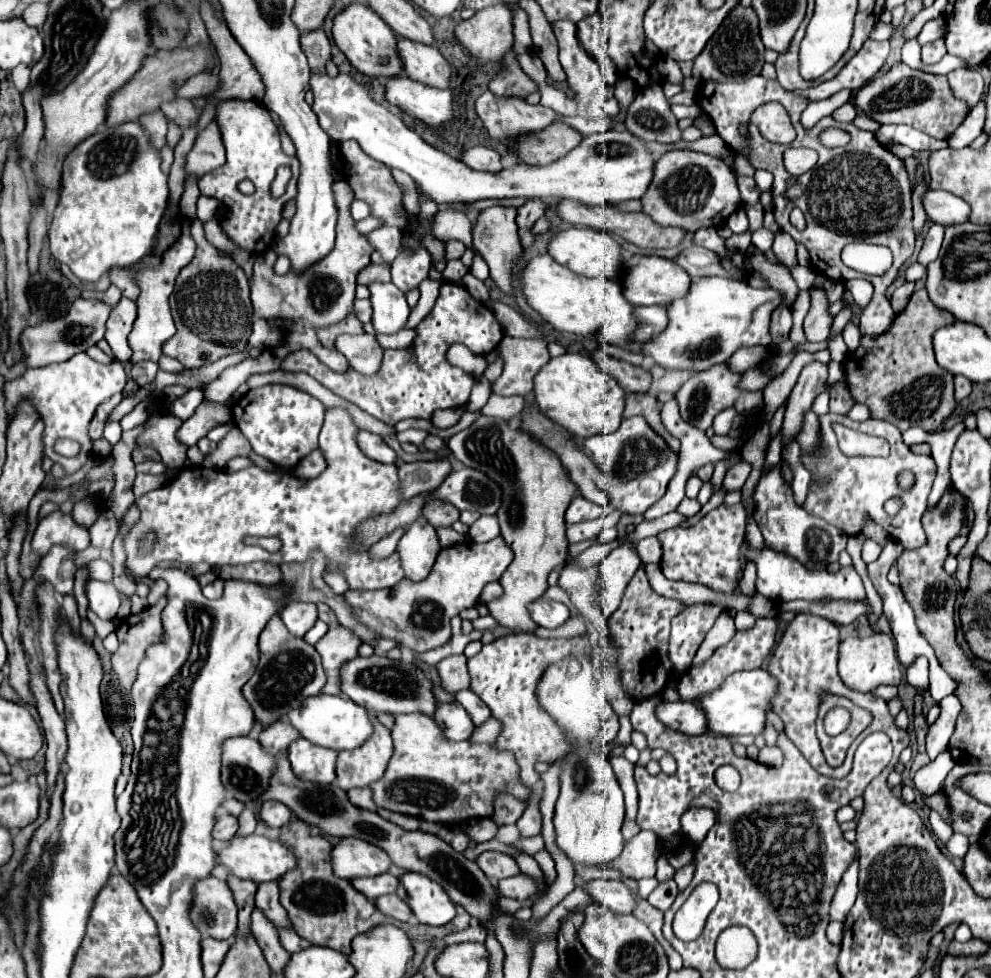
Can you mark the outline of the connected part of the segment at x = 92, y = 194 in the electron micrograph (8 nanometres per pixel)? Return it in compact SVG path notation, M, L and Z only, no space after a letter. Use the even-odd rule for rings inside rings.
M126 122L114 128L102 128L74 148L64 162L64 184L50 228L52 256L66 264L80 280L96 282L114 266L126 268L138 262L152 246L158 234L160 218L168 202L168 178L160 170L160 154L150 146L148 134L140 124Z

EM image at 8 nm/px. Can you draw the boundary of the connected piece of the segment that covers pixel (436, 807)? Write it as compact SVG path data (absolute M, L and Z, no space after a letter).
M398 714L394 716L394 728L392 728L392 740L394 740L394 754L386 766L384 778L374 782L370 786L372 800L376 806L416 816L420 820L438 822L446 826L458 826L468 818L490 818L492 816L492 800L496 792L508 792L516 798L528 800L530 790L520 784L518 780L518 764L514 756L506 750L496 750L490 744L472 744L468 740L464 742L452 742L444 736L444 732L438 728L438 724L428 718L426 714Z

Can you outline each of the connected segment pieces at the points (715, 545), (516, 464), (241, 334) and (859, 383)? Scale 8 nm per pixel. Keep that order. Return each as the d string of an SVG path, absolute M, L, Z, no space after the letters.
M742 504L734 506L718 506L706 518L702 518L692 528L674 528L658 534L662 542L662 572L670 580L686 580L704 584L716 592L732 594L738 582L740 572L740 546L744 542L744 526L746 526L746 510Z
M478 418L466 430L454 434L448 440L448 446L452 456L464 466L486 472L502 488L502 506L498 510L500 536L512 548L514 560L500 578L504 594L486 606L490 616L500 626L512 630L514 634L532 634L538 626L532 622L526 606L544 596L548 588L548 574L566 564L568 540L564 512L578 488L570 480L558 454L546 450L542 442L534 442L528 434L522 434L520 428L512 430L508 420L502 418Z
M198 218L190 222L190 234L196 242L196 252L194 252L192 262L184 266L176 278L176 286L170 296L170 308L172 308L172 318L176 322L176 334L164 342L162 352L170 358L176 358L186 368L200 368L206 362L210 364L222 356L244 350L246 336L250 336L252 332L252 302L250 302L250 288L248 288L248 278L244 270L232 258L218 254L218 250L204 238L202 222L198 222Z
M916 290L910 296L906 308L896 314L890 330L878 338L864 338L856 352L848 352L842 370L846 386L852 398L870 408L870 416L894 424L900 432L920 426L928 432L940 428L940 424L956 410L952 374L936 364L932 350L932 334L952 324L954 316L932 304L926 290Z

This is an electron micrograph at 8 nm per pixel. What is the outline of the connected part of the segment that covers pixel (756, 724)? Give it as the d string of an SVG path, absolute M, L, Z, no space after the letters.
M764 668L748 670L748 672L734 672L728 676L718 690L712 694L698 696L698 704L708 720L708 732L718 736L742 736L742 734L762 734L766 724L766 708L776 690L776 680Z

